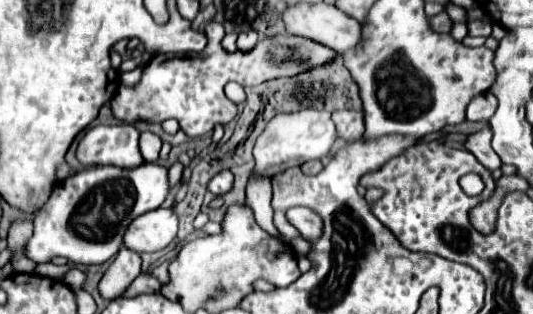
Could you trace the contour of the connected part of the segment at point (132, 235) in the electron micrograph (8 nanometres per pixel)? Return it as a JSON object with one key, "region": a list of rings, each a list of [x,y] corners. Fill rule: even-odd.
{"region":[[[157,208],[141,214],[125,230],[123,246],[133,252],[157,252],[163,250],[177,236],[177,216],[171,208]]]}

